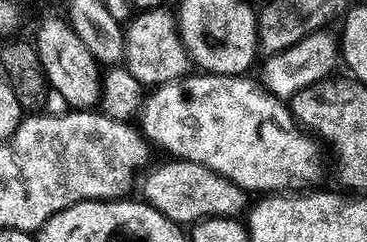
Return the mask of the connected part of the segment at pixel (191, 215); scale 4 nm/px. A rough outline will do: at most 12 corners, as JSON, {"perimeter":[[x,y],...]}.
{"perimeter":[[197,162],[146,169],[142,199],[174,224],[239,218],[249,193]]}

